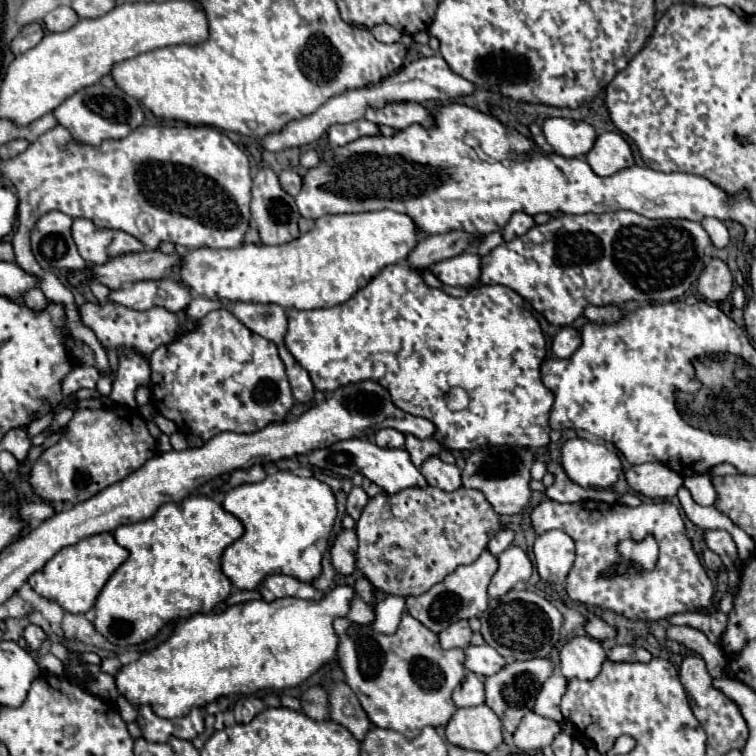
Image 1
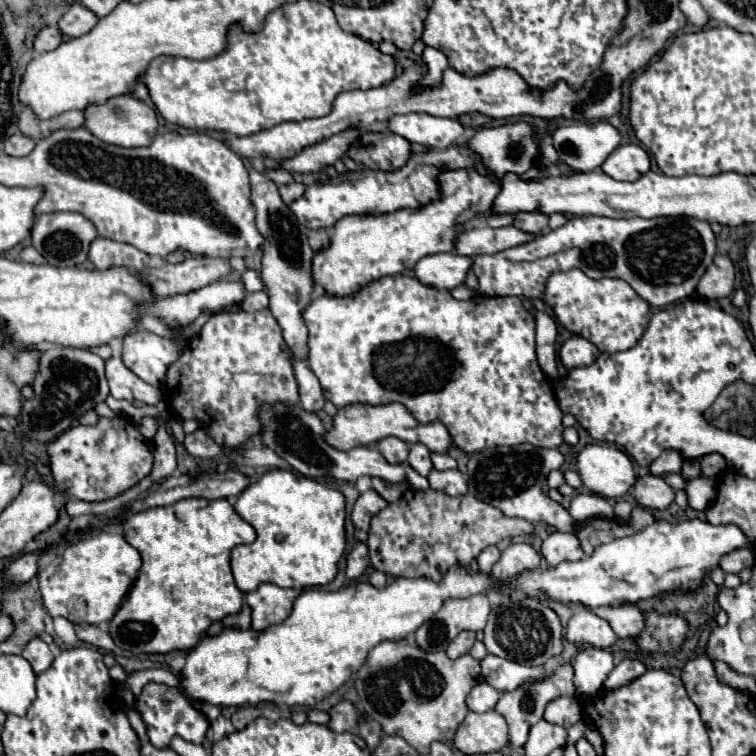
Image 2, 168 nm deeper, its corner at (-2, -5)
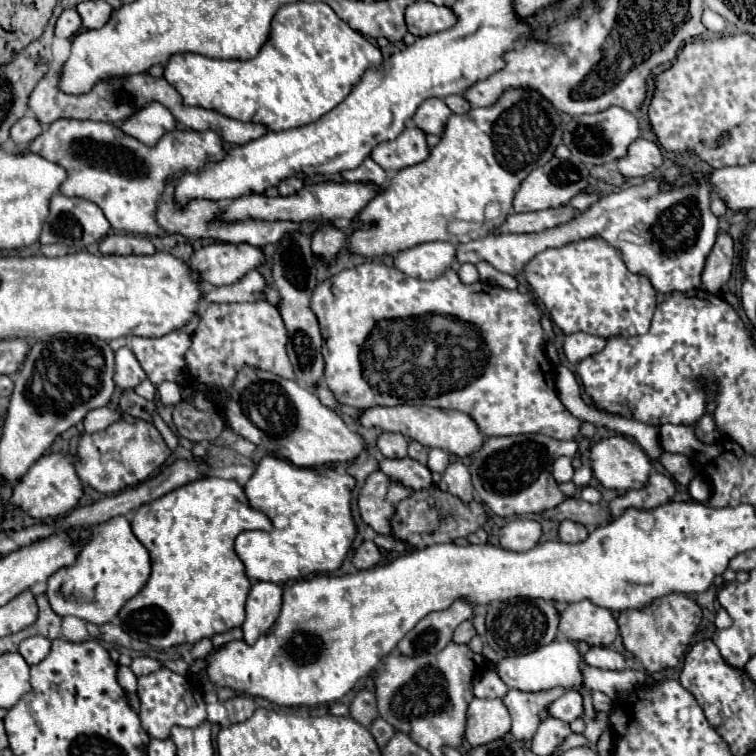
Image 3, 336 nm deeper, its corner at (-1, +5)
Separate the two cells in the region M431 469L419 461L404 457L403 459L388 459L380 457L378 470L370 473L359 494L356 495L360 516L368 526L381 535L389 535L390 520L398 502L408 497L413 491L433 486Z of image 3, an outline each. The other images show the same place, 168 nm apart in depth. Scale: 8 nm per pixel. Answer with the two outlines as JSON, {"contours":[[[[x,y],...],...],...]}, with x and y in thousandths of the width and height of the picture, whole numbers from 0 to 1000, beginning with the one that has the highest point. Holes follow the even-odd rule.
{"contours":[[[[503,604],[500,622],[509,626],[521,639],[546,649],[573,643],[570,620],[554,610],[534,604],[533,607],[513,607]]],[[[495,623],[487,628],[471,655],[476,683],[497,706],[512,709],[517,702],[516,688],[526,664],[545,652],[545,647],[521,639],[505,623]]]]}

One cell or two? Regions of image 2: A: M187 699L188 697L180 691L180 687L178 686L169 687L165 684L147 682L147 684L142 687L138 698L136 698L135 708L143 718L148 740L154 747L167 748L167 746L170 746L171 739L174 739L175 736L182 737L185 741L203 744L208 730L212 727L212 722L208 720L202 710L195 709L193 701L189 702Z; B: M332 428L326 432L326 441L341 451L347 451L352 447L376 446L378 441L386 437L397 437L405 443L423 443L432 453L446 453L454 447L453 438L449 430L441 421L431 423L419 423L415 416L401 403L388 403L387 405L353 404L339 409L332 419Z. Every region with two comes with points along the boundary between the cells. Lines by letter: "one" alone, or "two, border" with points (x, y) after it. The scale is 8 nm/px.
A: one
B: one

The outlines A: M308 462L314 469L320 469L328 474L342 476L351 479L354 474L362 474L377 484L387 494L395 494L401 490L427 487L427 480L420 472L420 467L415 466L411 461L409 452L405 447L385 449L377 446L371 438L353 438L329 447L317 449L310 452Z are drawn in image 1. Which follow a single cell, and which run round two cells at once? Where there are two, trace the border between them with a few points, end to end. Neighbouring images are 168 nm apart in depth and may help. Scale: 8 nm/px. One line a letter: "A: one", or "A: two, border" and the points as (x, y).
A: one

